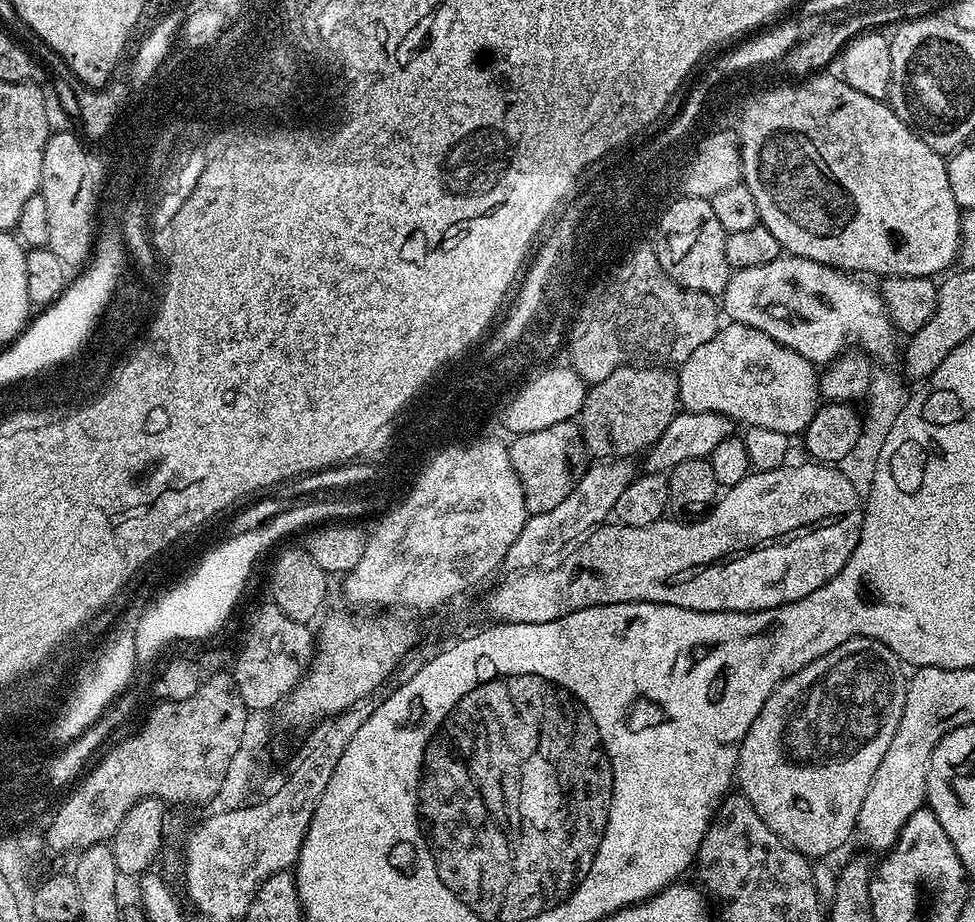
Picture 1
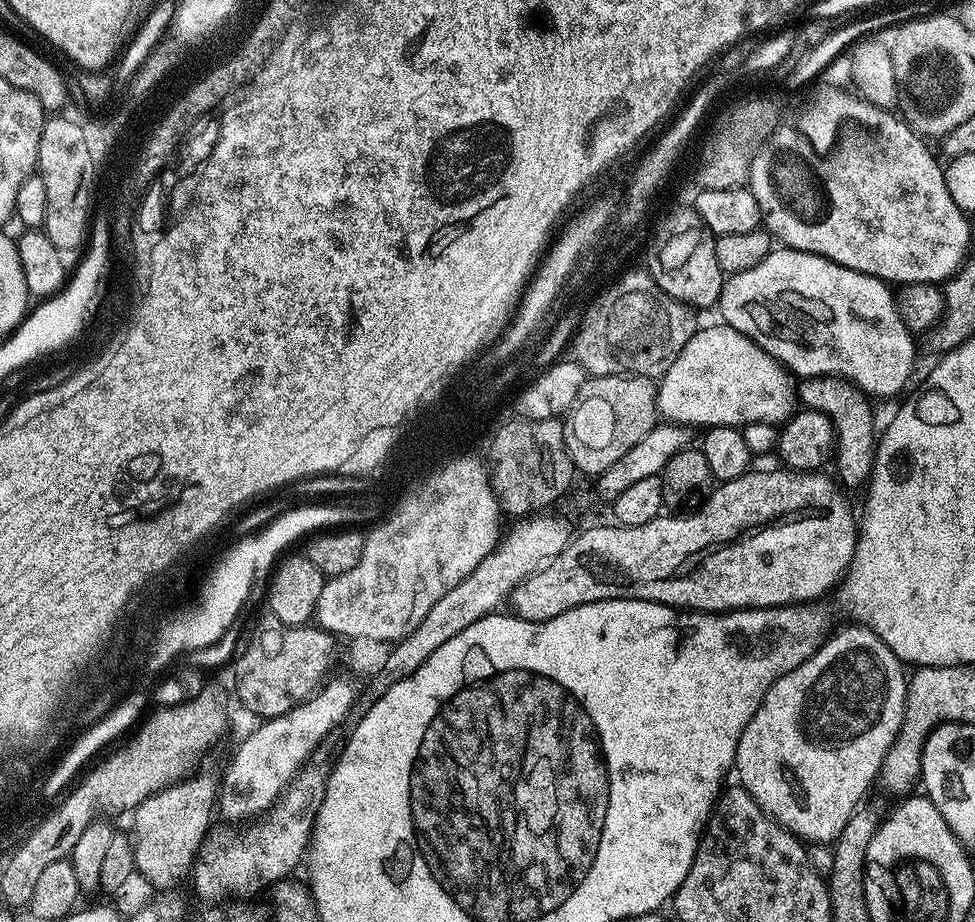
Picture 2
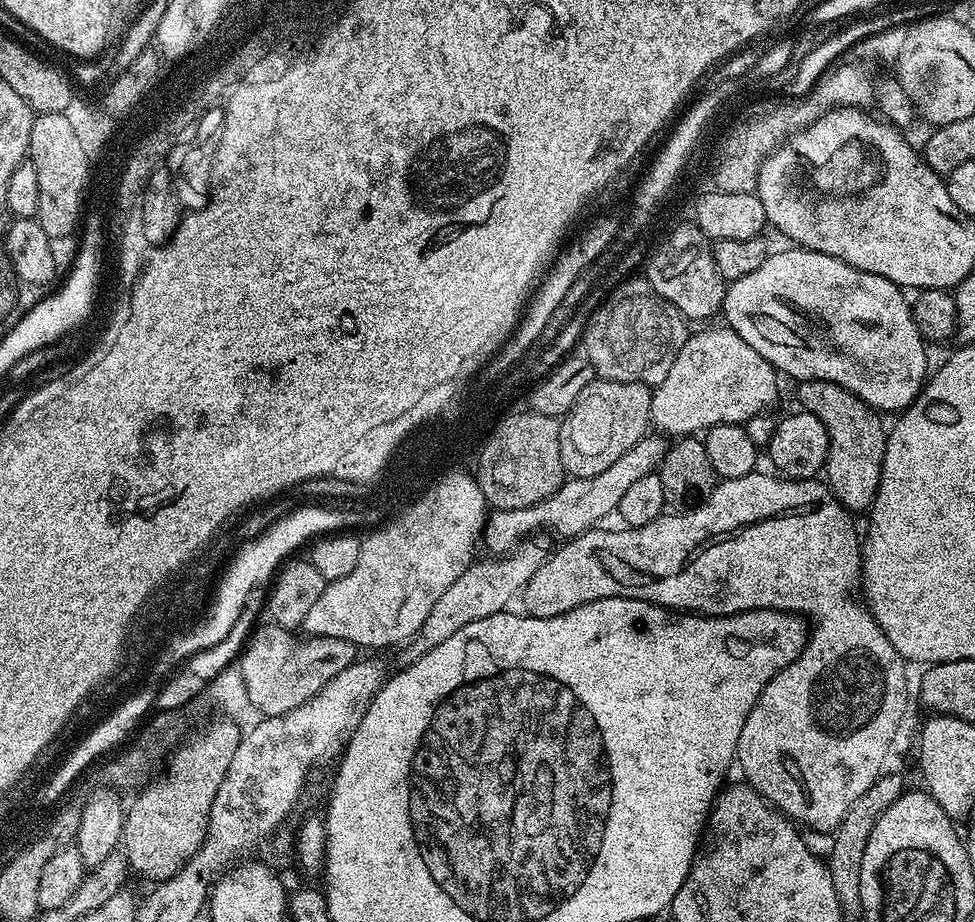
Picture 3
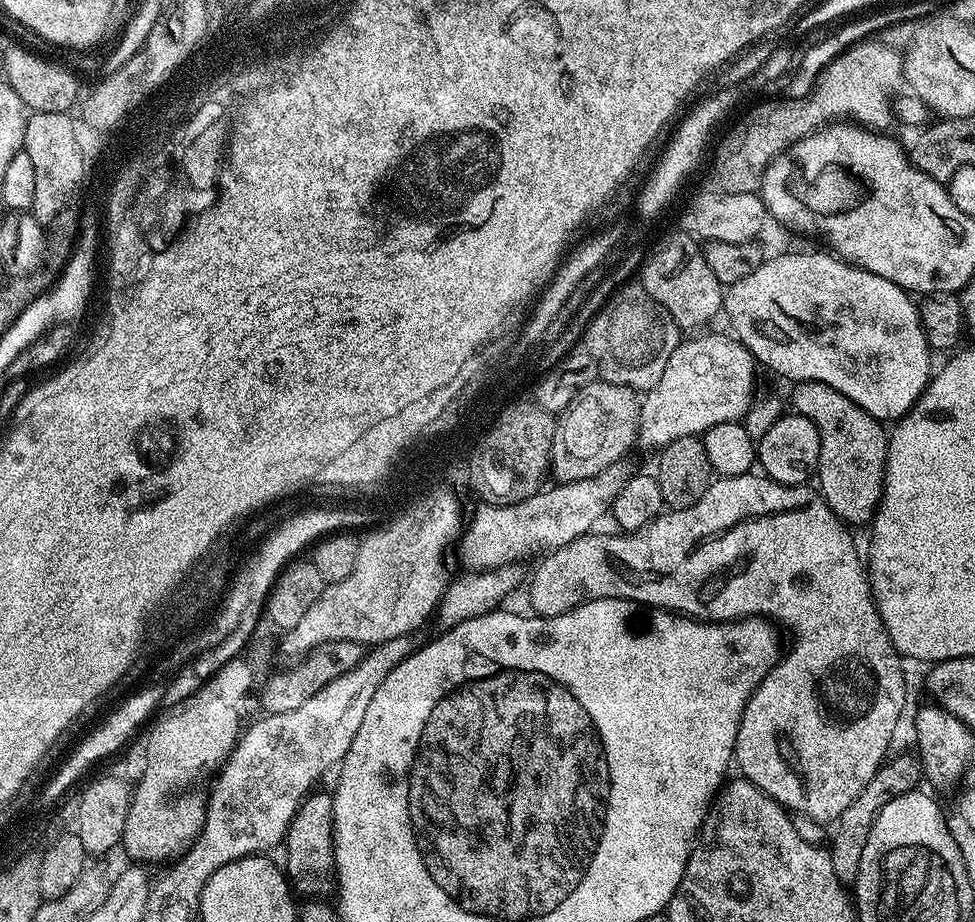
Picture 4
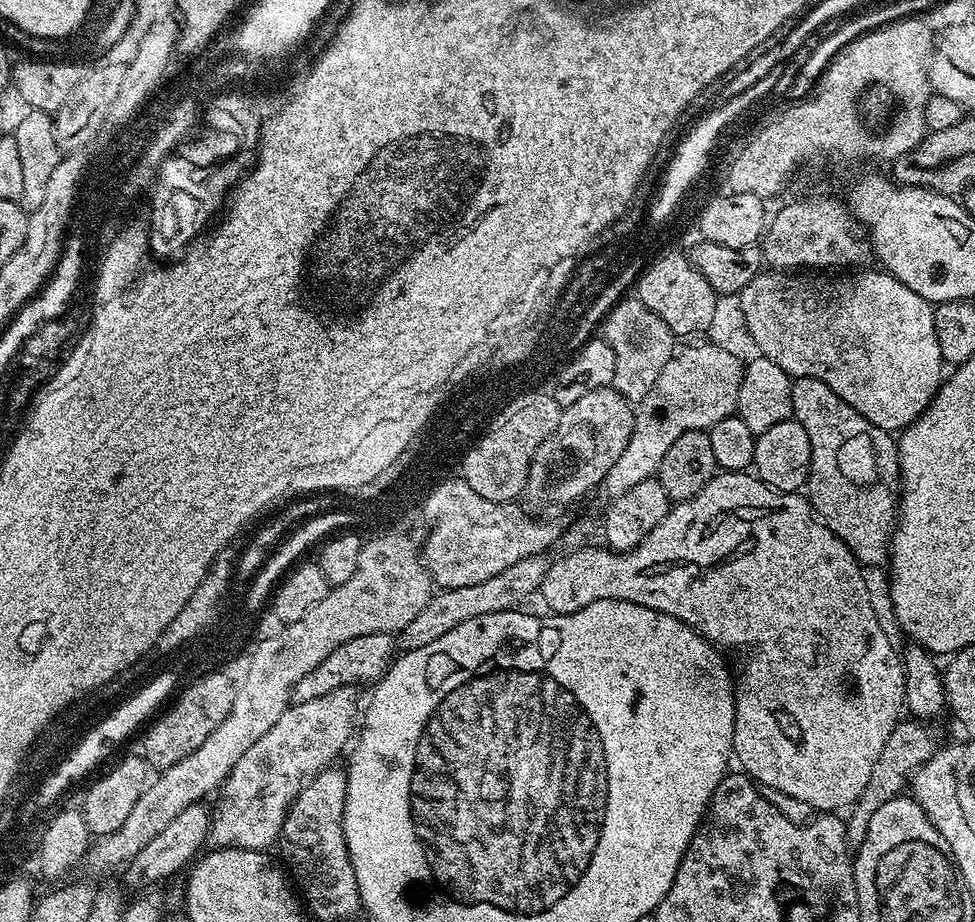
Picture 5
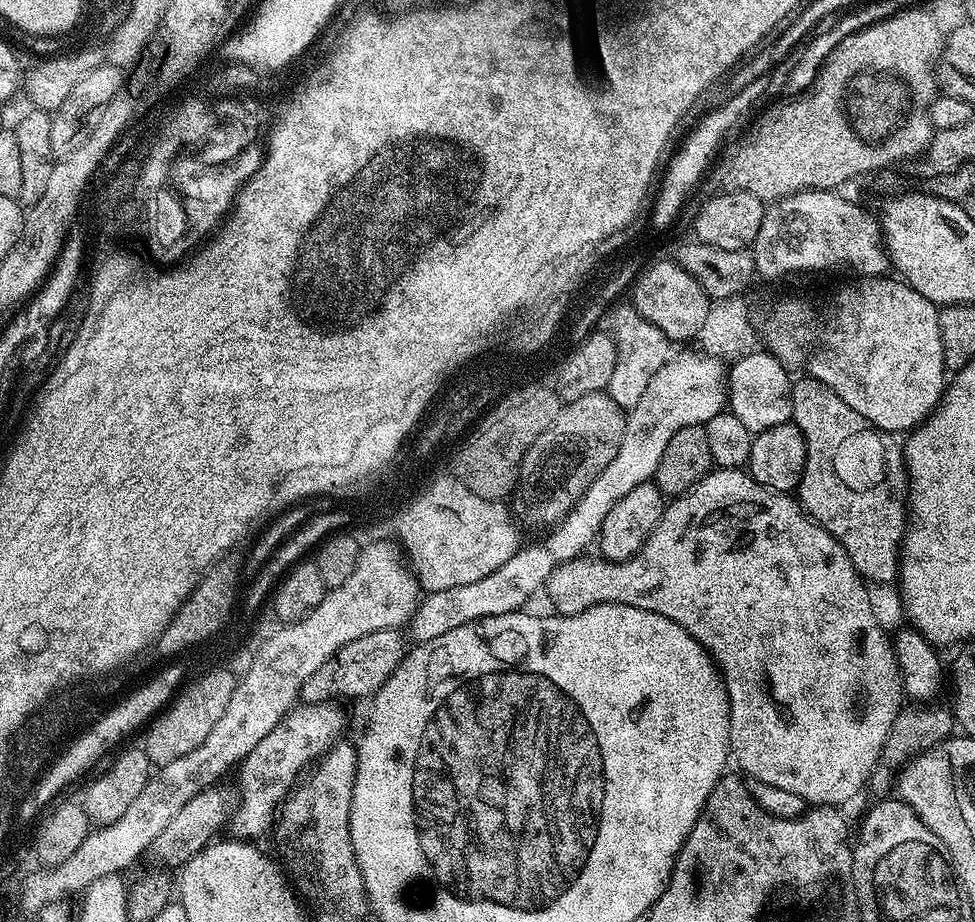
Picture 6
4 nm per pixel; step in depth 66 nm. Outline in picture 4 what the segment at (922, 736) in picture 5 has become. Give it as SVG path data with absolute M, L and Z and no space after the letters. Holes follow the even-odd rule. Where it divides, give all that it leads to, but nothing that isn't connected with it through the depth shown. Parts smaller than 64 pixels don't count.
M889 755L874 774L874 778L866 782L862 794L858 794L858 798L854 798L854 802L850 802L846 810L842 810L839 820L835 821L833 827L836 829L832 828L830 832L830 851L834 862L834 872L838 874L840 880L855 881L858 866L862 862L862 849L866 847L866 838L870 838L870 826L874 826L874 818L878 818L882 806L886 806L886 802L901 796L904 792L917 791L919 784L916 783L919 780L922 780L922 765L915 755Z

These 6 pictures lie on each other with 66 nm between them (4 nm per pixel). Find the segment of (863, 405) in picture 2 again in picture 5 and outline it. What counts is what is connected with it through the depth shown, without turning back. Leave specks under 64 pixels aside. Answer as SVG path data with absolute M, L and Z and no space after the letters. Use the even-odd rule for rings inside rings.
M797 376L793 379L792 416L804 427L806 434L810 434L810 470L808 471L806 495L813 512L823 520L824 525L835 536L842 538L842 542L846 547L856 555L856 561L865 569L871 570L871 568L878 567L879 564L887 565L890 560L892 533L896 530L896 518L900 507L900 494L902 491L902 485L900 483L900 459L898 458L898 450L896 449L897 441L894 439L893 433L882 430L878 426L871 424L866 418L862 418L862 414L858 414L858 410L854 410L849 406L841 396L834 394L834 390L830 390L830 386L826 386L826 382L822 382L813 376Z

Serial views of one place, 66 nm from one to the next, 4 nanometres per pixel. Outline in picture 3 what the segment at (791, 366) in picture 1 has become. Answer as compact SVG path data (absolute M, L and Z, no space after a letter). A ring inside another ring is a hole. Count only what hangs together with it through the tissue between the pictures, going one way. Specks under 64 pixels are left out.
M727 326L708 328L705 332L689 335L688 340L672 359L669 373L652 393L652 414L650 424L657 433L684 438L689 434L700 434L715 424L747 424L752 416L767 413L780 396L778 373L758 350L754 350L738 334Z

